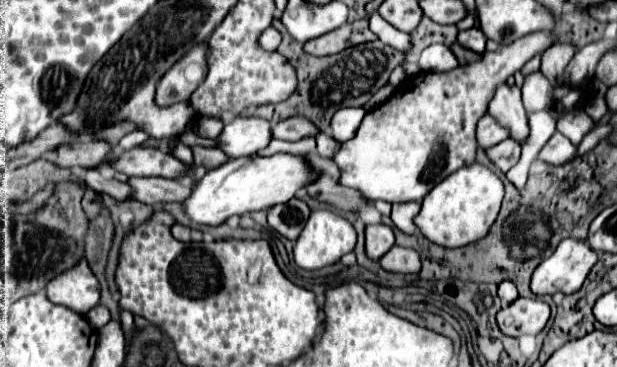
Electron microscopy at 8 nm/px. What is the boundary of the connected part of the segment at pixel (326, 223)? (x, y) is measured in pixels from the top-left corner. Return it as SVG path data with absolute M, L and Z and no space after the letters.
M318 209L310 215L304 231L294 243L294 261L302 269L322 269L326 265L340 261L340 257L350 253L354 245L356 245L356 231L352 223L334 209Z

